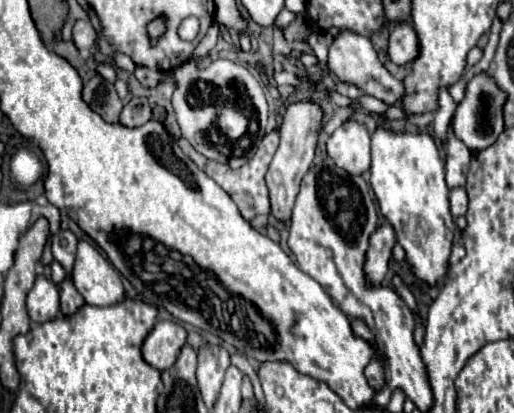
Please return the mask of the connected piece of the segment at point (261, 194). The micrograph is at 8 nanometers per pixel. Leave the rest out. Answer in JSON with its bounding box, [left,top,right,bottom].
[178,130,278,220]

